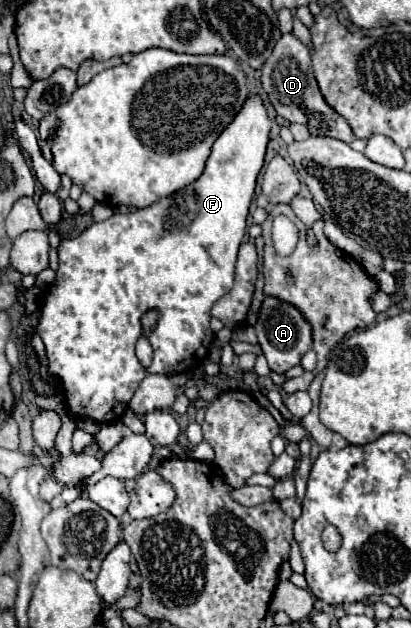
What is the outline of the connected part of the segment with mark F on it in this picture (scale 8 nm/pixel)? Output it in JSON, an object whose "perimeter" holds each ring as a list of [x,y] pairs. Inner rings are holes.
{"perimeter":[[[250,96],[246,106],[238,112],[238,118],[234,118],[214,142],[206,168],[196,182],[148,208],[114,214],[104,222],[94,222],[78,238],[60,238],[60,266],[50,288],[42,292],[38,334],[46,346],[48,372],[62,380],[66,404],[74,418],[86,416],[98,424],[118,422],[146,374],[180,374],[202,364],[208,356],[214,338],[210,330],[210,308],[234,286],[236,252],[246,234],[248,206],[254,196],[256,176],[264,162],[268,132],[270,120],[266,108],[258,96]],[[218,258],[222,262],[230,258],[232,264],[218,264]],[[148,308],[160,308],[160,320],[148,338],[154,358],[152,364],[144,368],[134,354],[134,346],[142,334],[140,316]]]}

